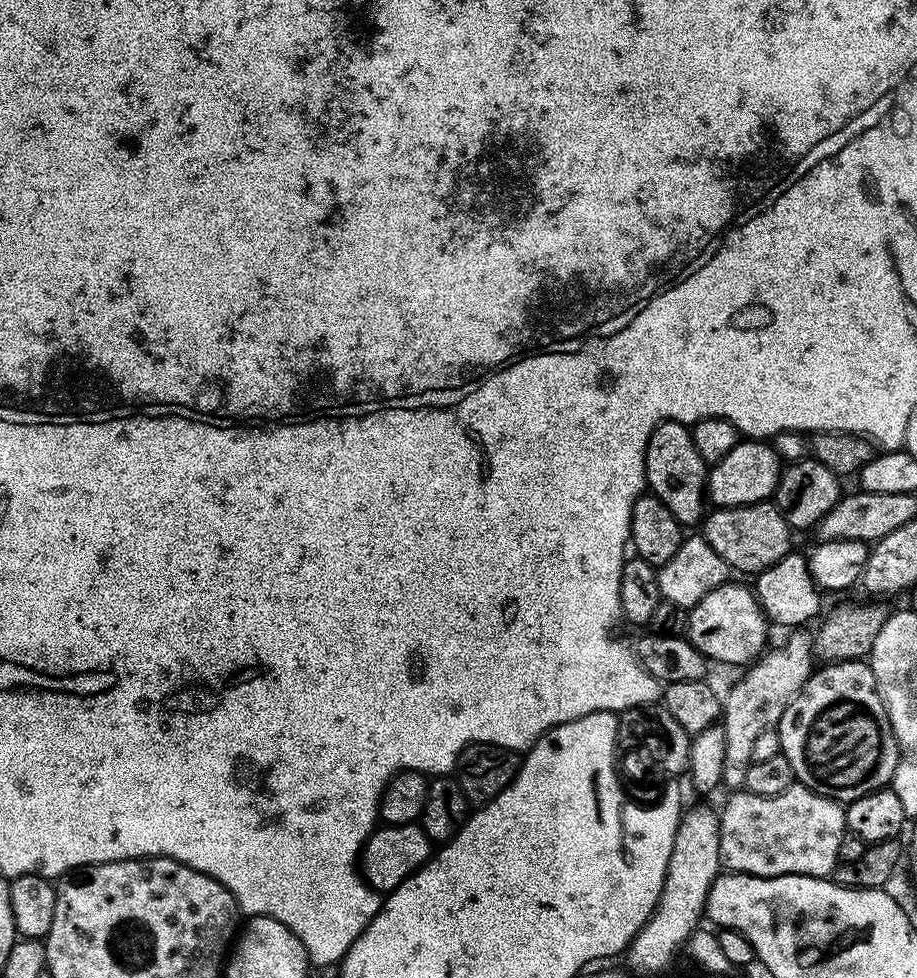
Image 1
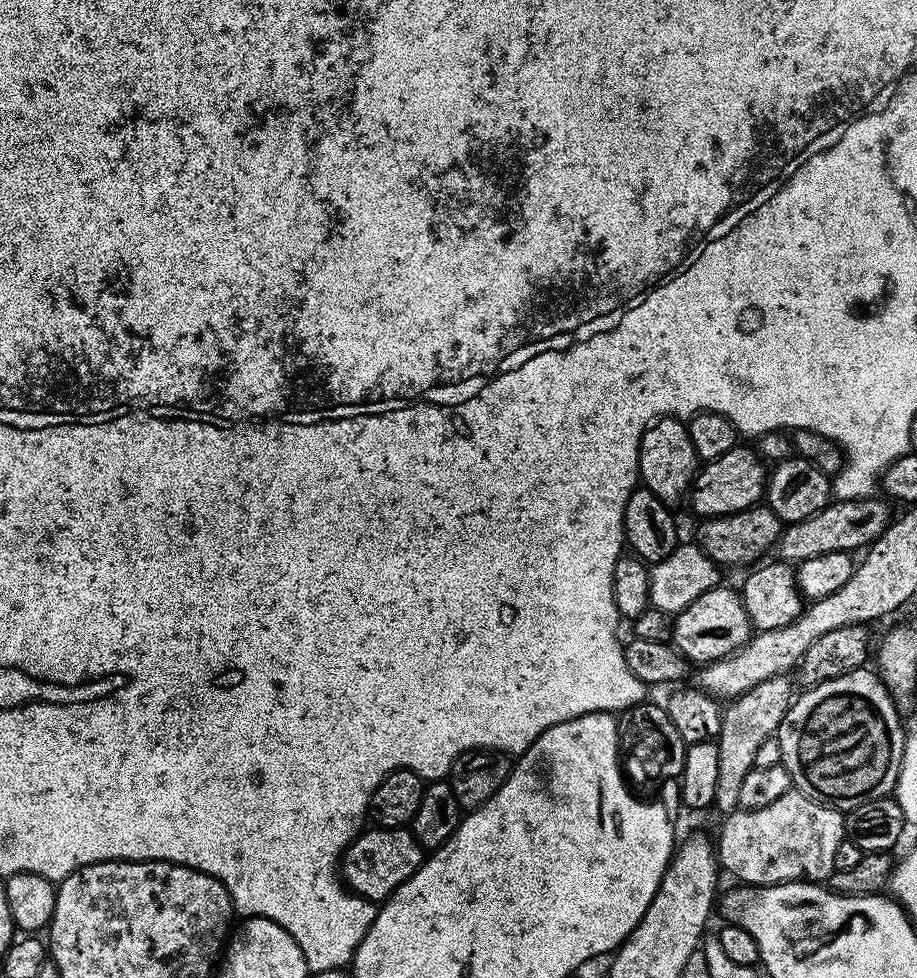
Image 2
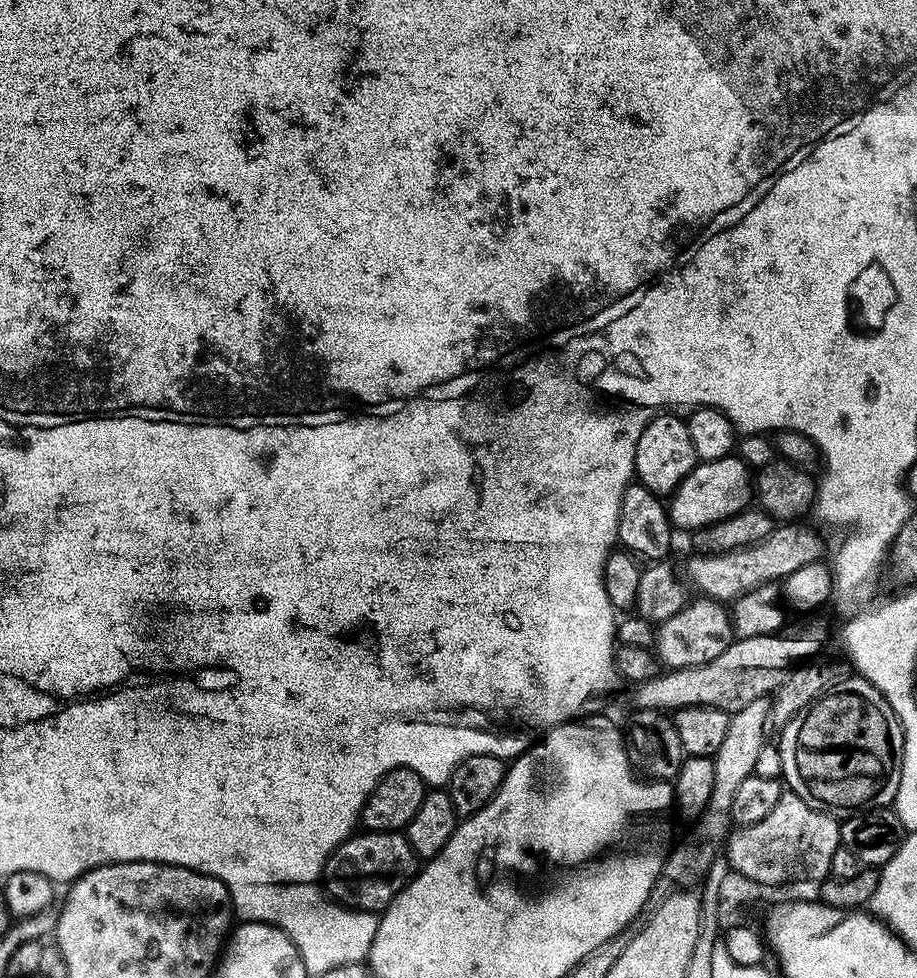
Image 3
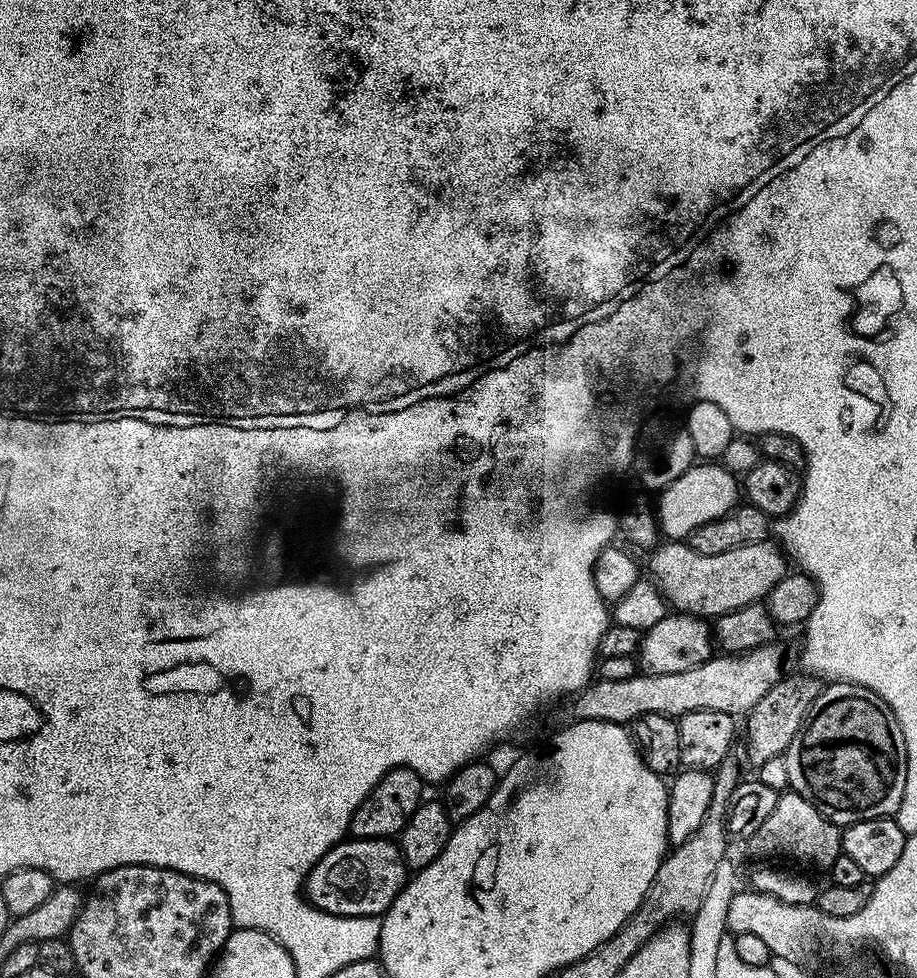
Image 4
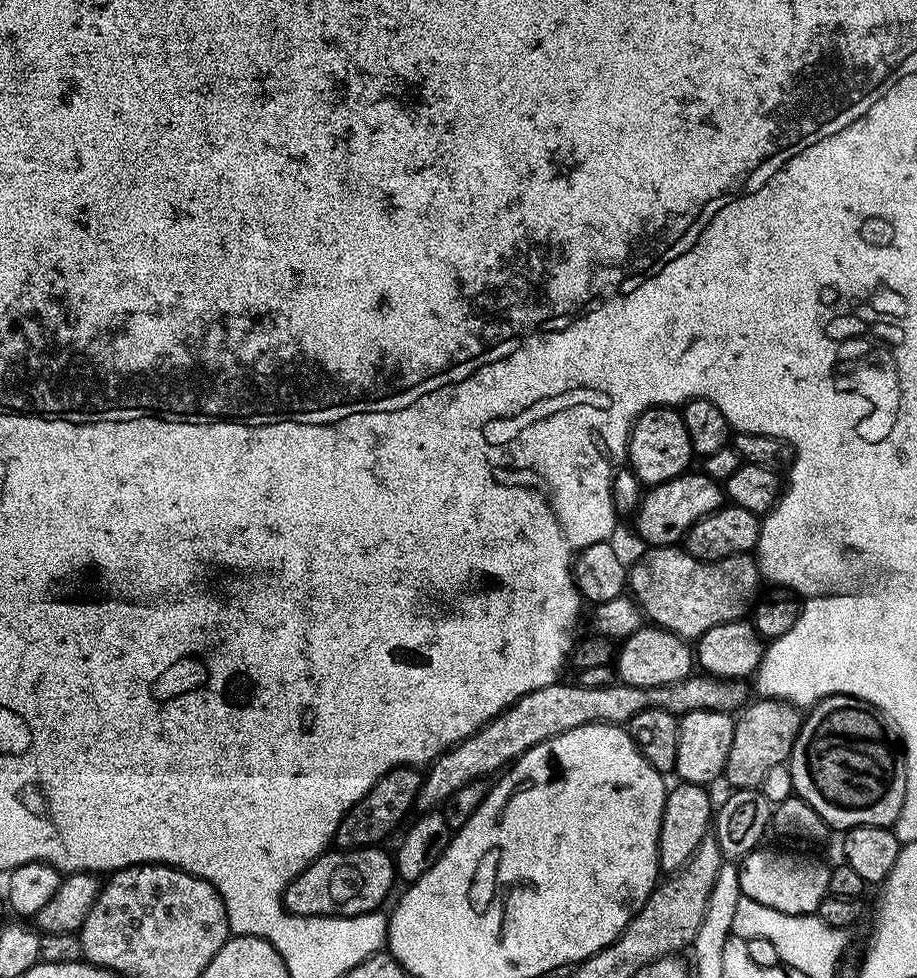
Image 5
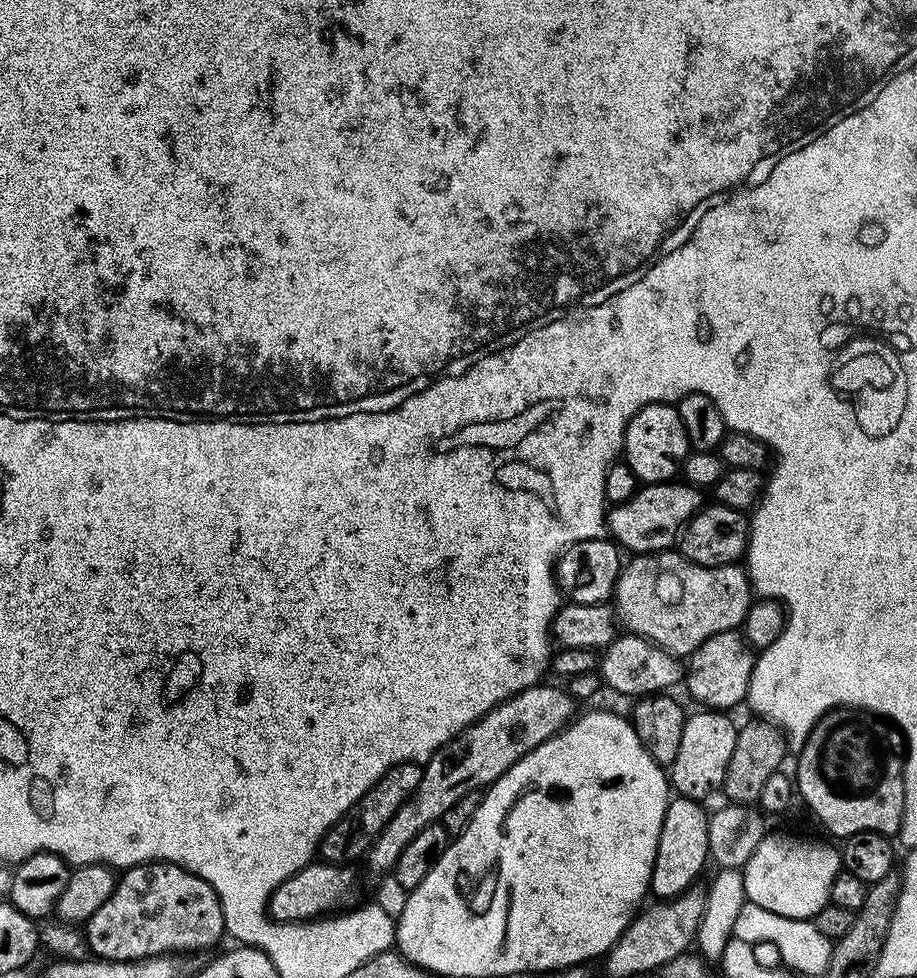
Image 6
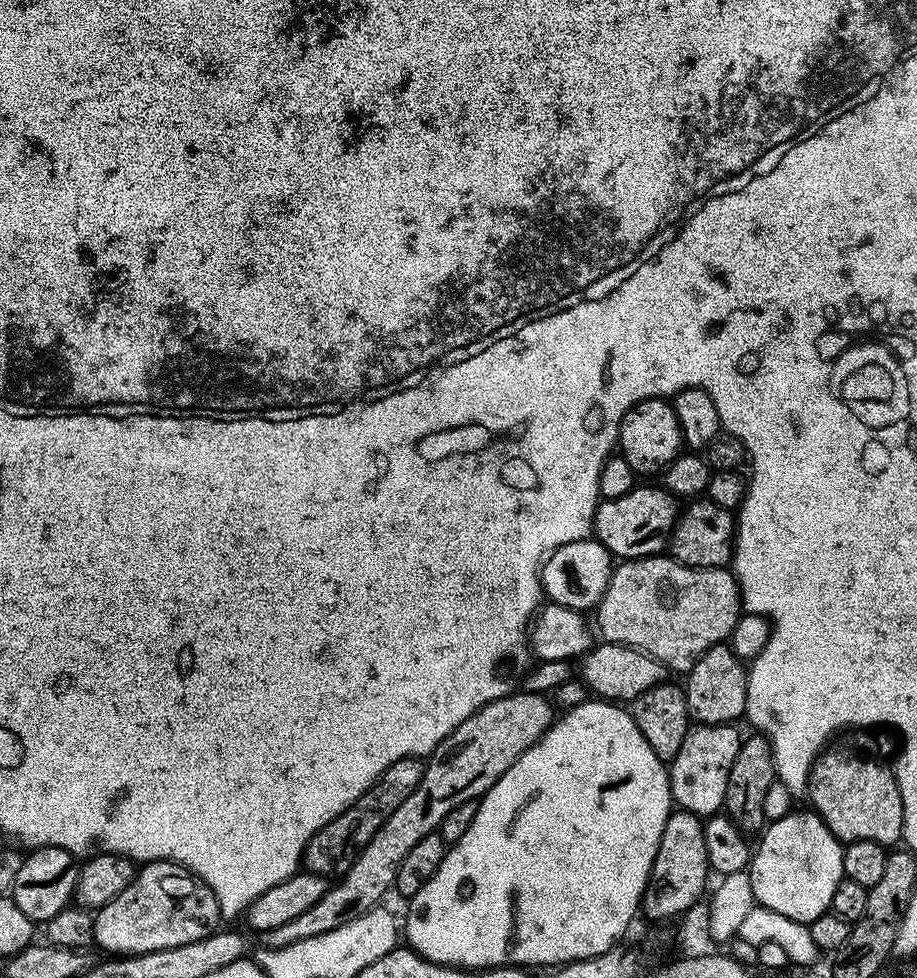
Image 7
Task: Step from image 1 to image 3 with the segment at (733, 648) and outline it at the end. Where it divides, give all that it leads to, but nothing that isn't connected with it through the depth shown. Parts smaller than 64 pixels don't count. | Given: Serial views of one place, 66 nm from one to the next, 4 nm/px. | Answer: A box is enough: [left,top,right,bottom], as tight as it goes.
[654,598,733,669]

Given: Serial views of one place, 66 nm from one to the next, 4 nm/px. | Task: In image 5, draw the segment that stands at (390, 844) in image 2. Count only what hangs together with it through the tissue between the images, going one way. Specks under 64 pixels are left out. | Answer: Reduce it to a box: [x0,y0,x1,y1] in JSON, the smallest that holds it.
[284,847,397,916]

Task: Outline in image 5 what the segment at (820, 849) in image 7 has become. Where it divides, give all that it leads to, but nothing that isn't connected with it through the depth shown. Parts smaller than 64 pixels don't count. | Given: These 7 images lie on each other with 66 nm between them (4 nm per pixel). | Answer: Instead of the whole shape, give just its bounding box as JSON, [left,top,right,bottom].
[739,848,831,915]

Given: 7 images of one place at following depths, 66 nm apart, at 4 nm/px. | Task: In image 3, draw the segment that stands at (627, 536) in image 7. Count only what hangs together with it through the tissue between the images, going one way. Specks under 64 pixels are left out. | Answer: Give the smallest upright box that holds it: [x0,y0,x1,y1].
[667,454,753,530]

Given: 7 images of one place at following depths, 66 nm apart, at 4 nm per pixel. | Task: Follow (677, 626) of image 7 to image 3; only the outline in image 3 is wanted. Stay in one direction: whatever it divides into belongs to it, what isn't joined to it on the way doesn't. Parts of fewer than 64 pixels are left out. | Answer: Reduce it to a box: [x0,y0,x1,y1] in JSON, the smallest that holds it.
[686,522,820,602]

